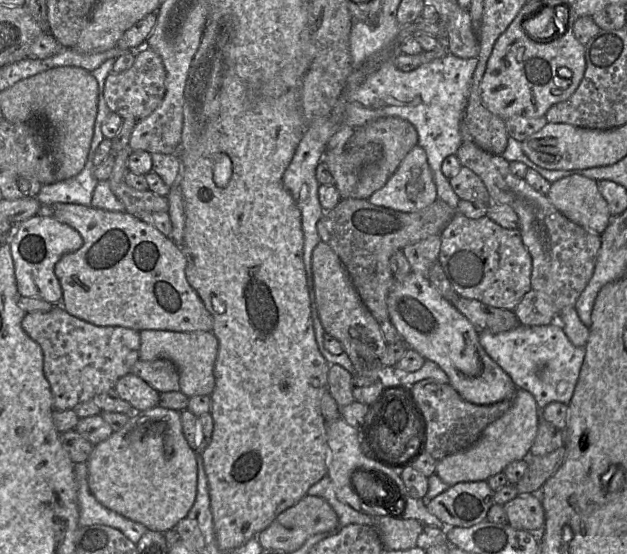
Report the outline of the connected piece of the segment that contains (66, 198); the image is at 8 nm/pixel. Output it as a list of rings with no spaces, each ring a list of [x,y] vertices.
[[[94,124],[94,134],[83,170],[74,178],[43,185],[35,197],[42,206],[49,208],[56,203],[70,203],[91,206],[94,189],[98,183],[94,177],[93,158],[99,144],[105,138],[101,124]]]

